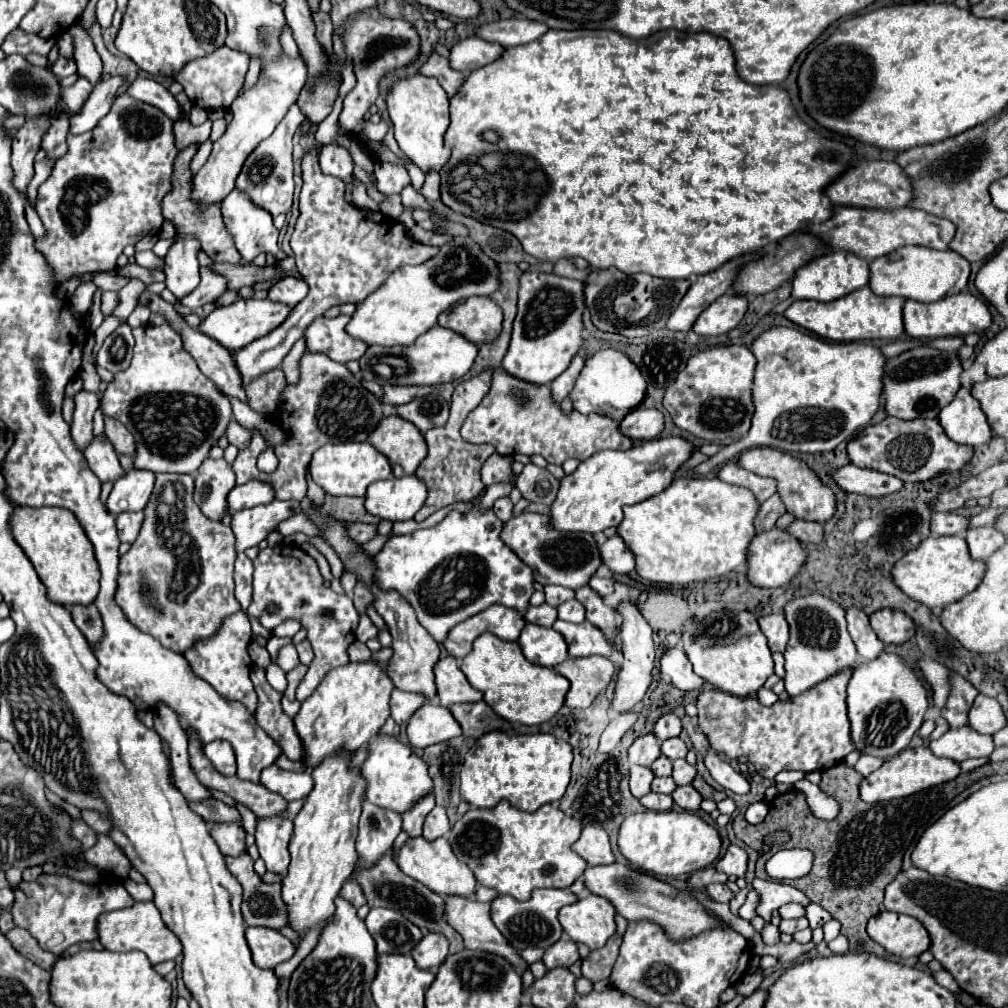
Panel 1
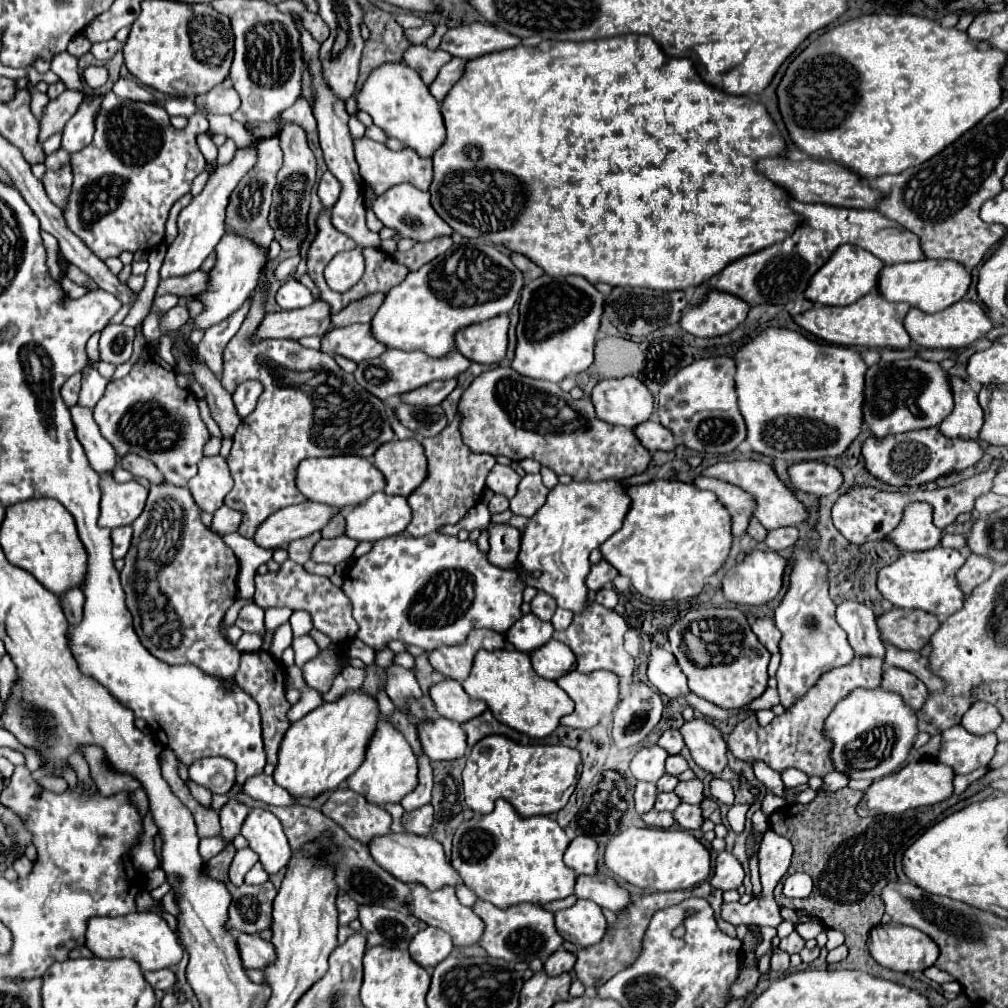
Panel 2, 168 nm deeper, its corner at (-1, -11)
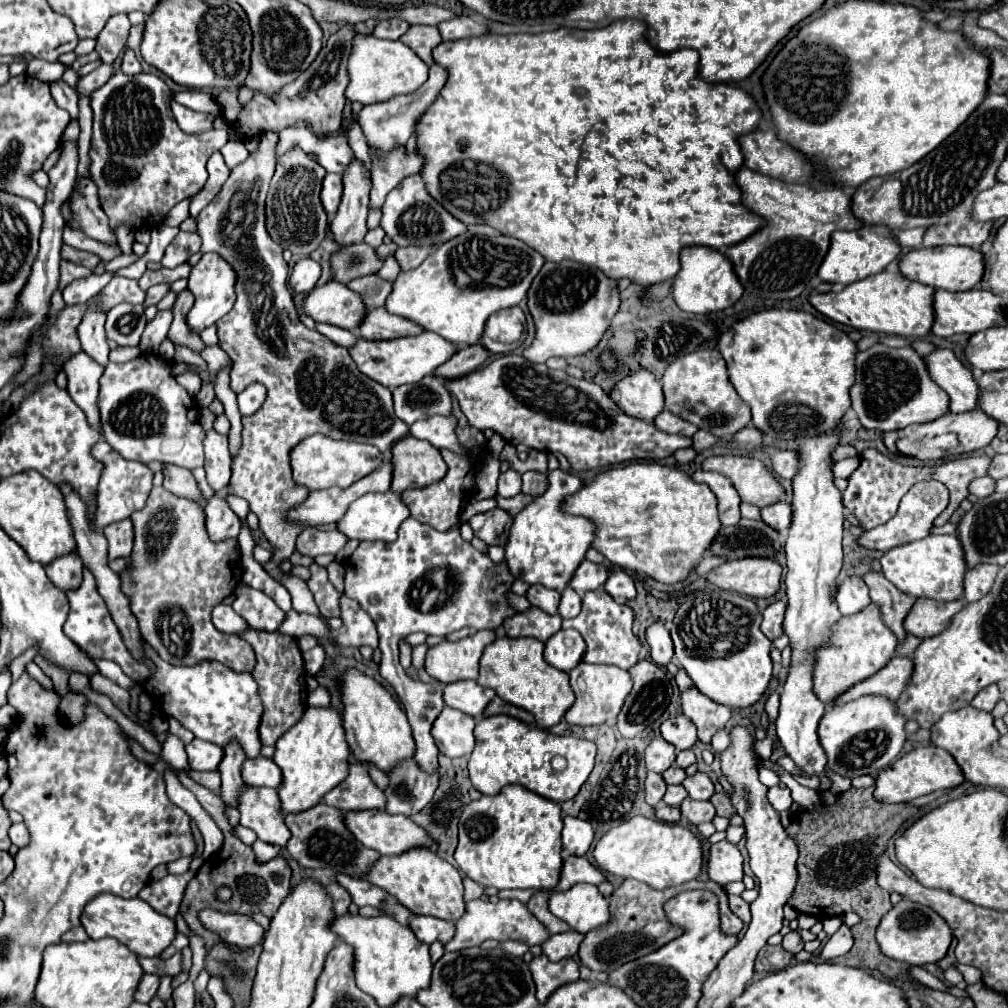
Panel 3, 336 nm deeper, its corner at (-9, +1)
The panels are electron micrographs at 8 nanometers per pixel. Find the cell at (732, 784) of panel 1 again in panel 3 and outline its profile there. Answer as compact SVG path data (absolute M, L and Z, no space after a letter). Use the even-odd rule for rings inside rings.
M689 688L681 692L681 708L683 714L693 720L693 724L699 730L699 740L703 744L711 742L711 736L727 724L731 718L731 710L723 708L721 704L715 704L713 700L707 700L697 688Z

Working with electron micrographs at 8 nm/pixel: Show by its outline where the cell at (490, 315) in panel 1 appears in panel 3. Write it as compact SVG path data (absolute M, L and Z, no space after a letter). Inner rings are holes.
M519 306L499 310L495 316L491 316L491 320L487 320L481 342L493 354L509 354L519 348L519 334L523 334L523 324L525 314Z

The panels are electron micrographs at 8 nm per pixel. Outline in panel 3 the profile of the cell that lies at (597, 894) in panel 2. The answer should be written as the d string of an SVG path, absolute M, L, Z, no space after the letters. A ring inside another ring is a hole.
M567 856L563 860L559 884L553 890L567 890L567 888L571 888L573 884L579 884L579 882L599 884L599 882L605 882L605 876L603 876L603 872L599 872L599 868L589 864L587 858L583 858L583 856Z

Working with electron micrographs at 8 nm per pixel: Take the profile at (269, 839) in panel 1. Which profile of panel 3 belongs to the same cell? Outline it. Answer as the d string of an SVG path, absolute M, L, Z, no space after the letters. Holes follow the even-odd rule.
M247 786L239 796L237 810L241 812L239 824L251 828L259 840L285 846L291 838L285 818L279 812L279 796L275 788Z

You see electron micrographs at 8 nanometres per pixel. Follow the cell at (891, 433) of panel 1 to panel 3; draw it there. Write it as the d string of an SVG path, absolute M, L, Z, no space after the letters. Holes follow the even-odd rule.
M975 408L973 412L963 412L963 414L947 412L945 416L937 418L935 422L907 426L899 432L885 432L883 442L891 452L913 456L919 460L931 460L931 458L943 458L947 454L961 454L961 452L965 454L965 452L985 448L995 438L997 426L999 424L995 420L991 420L991 416L987 416L983 410Z

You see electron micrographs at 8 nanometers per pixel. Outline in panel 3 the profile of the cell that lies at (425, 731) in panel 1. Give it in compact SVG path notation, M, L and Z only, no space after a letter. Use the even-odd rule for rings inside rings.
M445 706L443 712L437 716L437 720L433 722L431 736L441 754L449 758L461 758L469 756L475 748L473 728L475 718Z

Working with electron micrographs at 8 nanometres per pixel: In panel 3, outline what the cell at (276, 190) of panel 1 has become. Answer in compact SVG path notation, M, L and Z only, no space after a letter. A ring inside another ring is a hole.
M267 132L267 136L261 136L259 148L249 154L243 164L231 170L221 192L201 210L197 228L203 240L201 252L217 252L237 274L235 304L231 312L217 322L219 346L233 360L229 374L231 390L239 394L253 382L267 388L263 408L253 416L243 418L243 444L231 466L233 476L229 492L249 502L249 508L259 516L261 532L273 546L271 560L263 564L265 572L289 590L297 612L319 616L307 582L279 568L283 560L291 558L295 552L295 538L305 530L305 526L289 522L287 512L303 504L309 494L307 488L295 488L289 452L299 440L313 434L363 442L387 452L395 442L409 434L409 426L395 416L391 392L363 376L347 348L331 342L317 330L309 330L297 316L291 290L287 290L289 266L283 260L283 250L265 230L265 198L275 172L275 144L277 134ZM295 340L311 342L313 350L297 350L293 344Z

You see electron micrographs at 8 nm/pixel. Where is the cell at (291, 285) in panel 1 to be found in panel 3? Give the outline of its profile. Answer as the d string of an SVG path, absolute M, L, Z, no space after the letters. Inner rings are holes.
M301 258L295 262L291 276L289 276L289 286L293 292L311 292L321 276L321 266L311 260L311 258Z

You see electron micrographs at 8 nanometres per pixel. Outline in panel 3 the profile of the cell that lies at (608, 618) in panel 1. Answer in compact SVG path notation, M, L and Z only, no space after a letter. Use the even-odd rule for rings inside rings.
M549 470L547 478L549 490L543 496L537 496L513 518L503 550L507 568L515 580L523 580L527 584L543 584L545 588L563 592L571 580L571 572L575 572L575 568L583 562L585 552L591 546L593 524L581 516L567 516L559 510L559 502L579 490L579 486L583 486L583 480L563 470Z

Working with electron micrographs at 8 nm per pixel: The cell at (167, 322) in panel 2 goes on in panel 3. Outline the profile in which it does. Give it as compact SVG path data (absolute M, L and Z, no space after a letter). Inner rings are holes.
M171 310L157 312L157 316L147 322L143 336L141 336L141 342L139 342L141 354L149 354L149 352L157 354L161 342L167 338L169 324L171 324Z

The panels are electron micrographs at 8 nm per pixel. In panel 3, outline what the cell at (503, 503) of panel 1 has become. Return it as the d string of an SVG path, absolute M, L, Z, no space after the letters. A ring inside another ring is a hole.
M509 468L507 472L503 472L499 476L499 492L497 494L503 498L511 498L519 492L521 492L521 474Z

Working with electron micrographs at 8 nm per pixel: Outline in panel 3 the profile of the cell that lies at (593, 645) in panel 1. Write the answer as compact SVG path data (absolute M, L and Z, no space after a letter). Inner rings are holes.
M603 588L585 592L581 614L577 618L563 620L563 628L575 628L583 636L587 644L587 652L583 658L585 662L611 664L623 670L629 670L639 660L639 644L631 626L633 626L633 610L625 604L617 604Z

